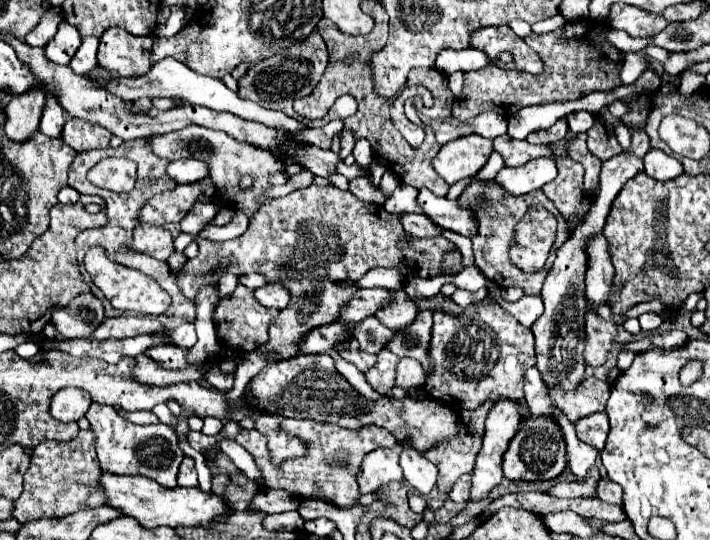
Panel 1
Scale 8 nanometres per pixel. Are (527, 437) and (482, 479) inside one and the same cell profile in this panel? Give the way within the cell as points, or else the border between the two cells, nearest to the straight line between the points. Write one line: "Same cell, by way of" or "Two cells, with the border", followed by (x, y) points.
Two cells, with the border (504, 476), (502, 468), (503, 457), (509, 448), (509, 443), (518, 433), (521, 423)

